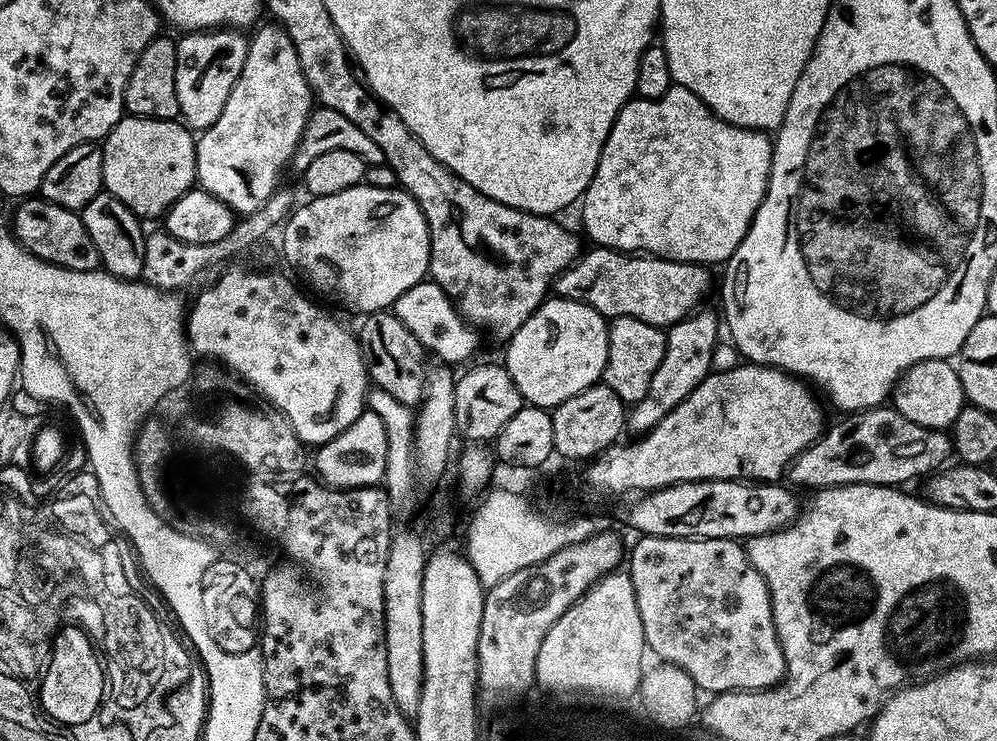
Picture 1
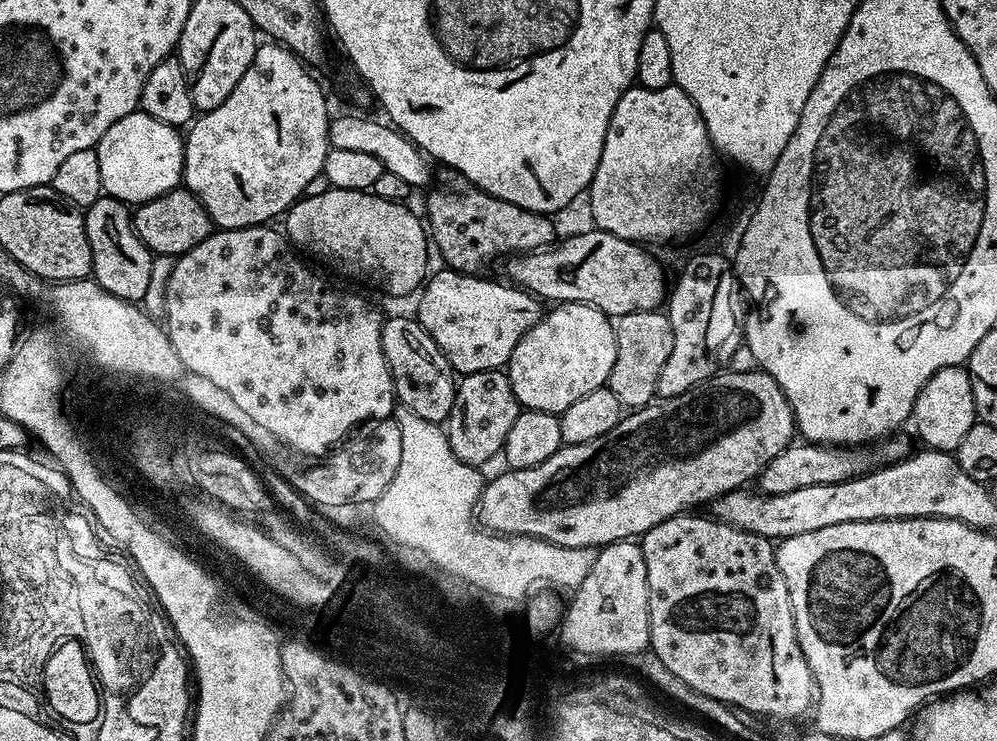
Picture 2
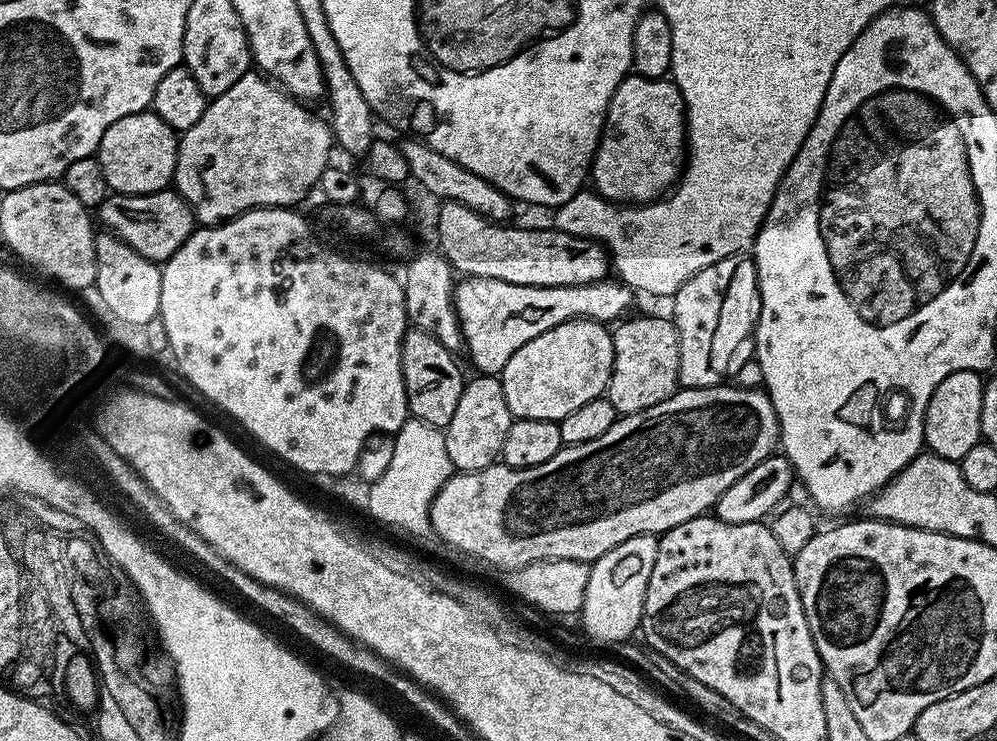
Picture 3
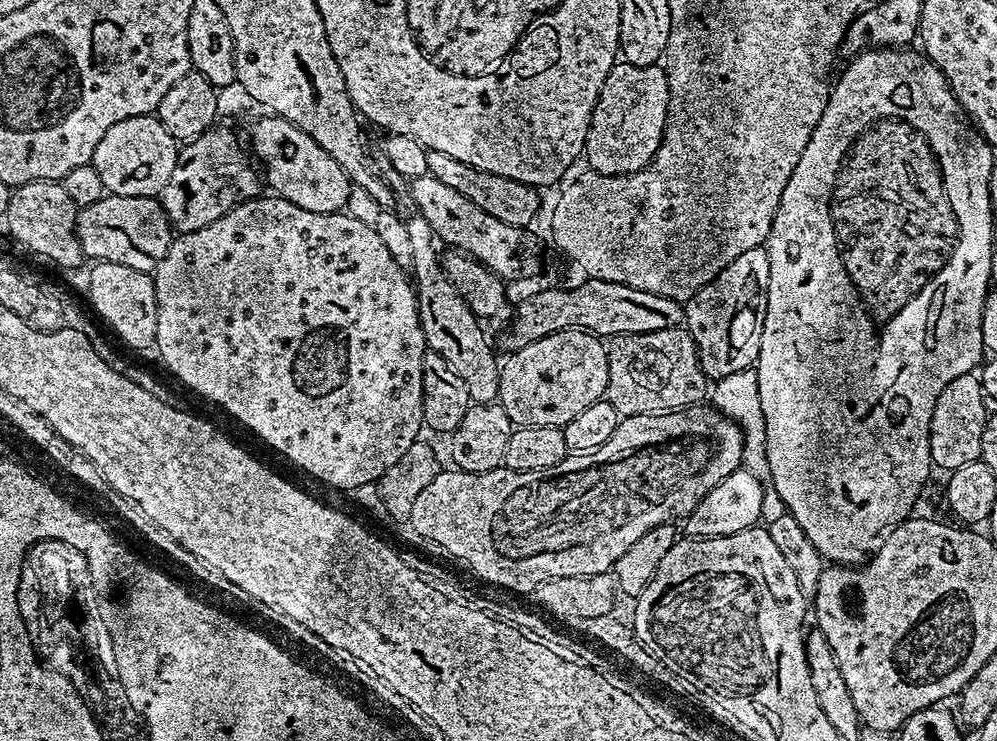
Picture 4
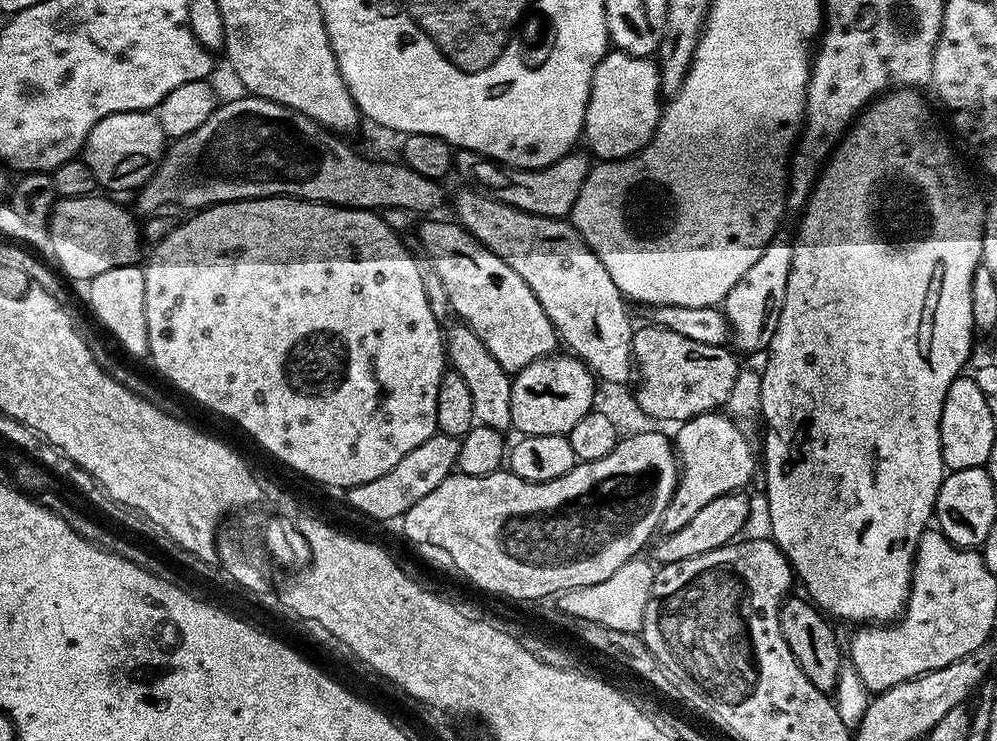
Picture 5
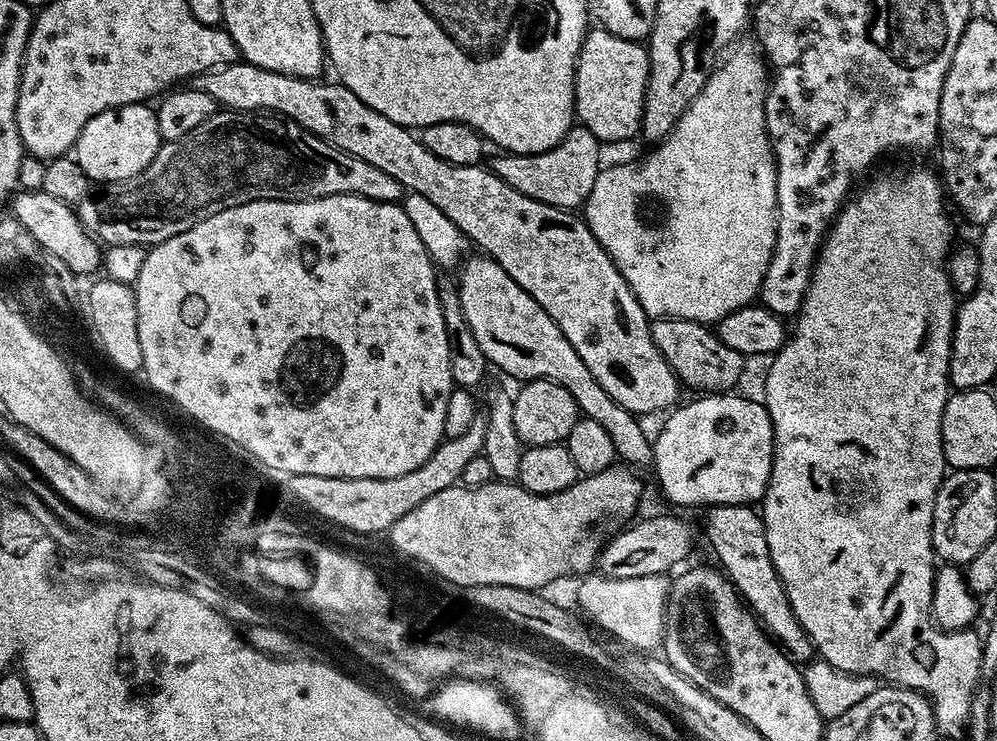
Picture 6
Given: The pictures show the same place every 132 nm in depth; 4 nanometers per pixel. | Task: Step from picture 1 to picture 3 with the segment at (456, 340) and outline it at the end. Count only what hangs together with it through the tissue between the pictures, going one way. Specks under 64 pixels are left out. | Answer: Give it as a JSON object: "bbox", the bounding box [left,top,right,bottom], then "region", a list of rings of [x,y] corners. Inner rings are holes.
{"bbox":[452,276,634,376],"region":[[[465,276],[455,285],[452,301],[456,304],[458,322],[462,326],[466,356],[472,359],[477,373],[495,376],[503,372],[506,362],[510,362],[510,358],[514,358],[514,354],[518,354],[518,350],[522,350],[526,342],[538,338],[538,334],[546,334],[546,330],[554,330],[554,326],[562,322],[582,319],[619,321],[627,313],[624,311],[631,306],[632,296],[634,297],[633,289],[612,278],[578,286],[518,286],[514,282],[498,282],[498,278]]]}

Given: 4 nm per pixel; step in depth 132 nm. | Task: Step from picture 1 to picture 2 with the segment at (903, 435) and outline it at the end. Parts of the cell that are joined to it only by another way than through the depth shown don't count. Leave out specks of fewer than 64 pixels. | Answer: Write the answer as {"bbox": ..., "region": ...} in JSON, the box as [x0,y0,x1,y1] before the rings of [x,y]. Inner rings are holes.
{"bbox":[758,438,910,494],"region":[[[885,438],[872,446],[825,446],[807,442],[793,442],[779,452],[767,464],[758,477],[759,491],[770,494],[790,494],[805,486],[818,486],[826,482],[846,482],[855,476],[862,476],[876,466],[895,464],[909,455],[910,447],[900,438]]]}

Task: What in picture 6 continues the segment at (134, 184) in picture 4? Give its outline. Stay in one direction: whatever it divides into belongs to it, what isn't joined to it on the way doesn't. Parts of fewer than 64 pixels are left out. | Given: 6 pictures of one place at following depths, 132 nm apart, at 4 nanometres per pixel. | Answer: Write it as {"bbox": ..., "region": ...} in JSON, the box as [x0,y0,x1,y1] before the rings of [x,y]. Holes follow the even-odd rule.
{"bbox":[74,103,161,184],"region":[[[147,103],[127,104],[121,108],[107,108],[102,114],[90,118],[76,139],[74,155],[78,166],[86,170],[89,181],[113,184],[134,178],[158,154],[161,146],[160,131],[155,111]]]}

